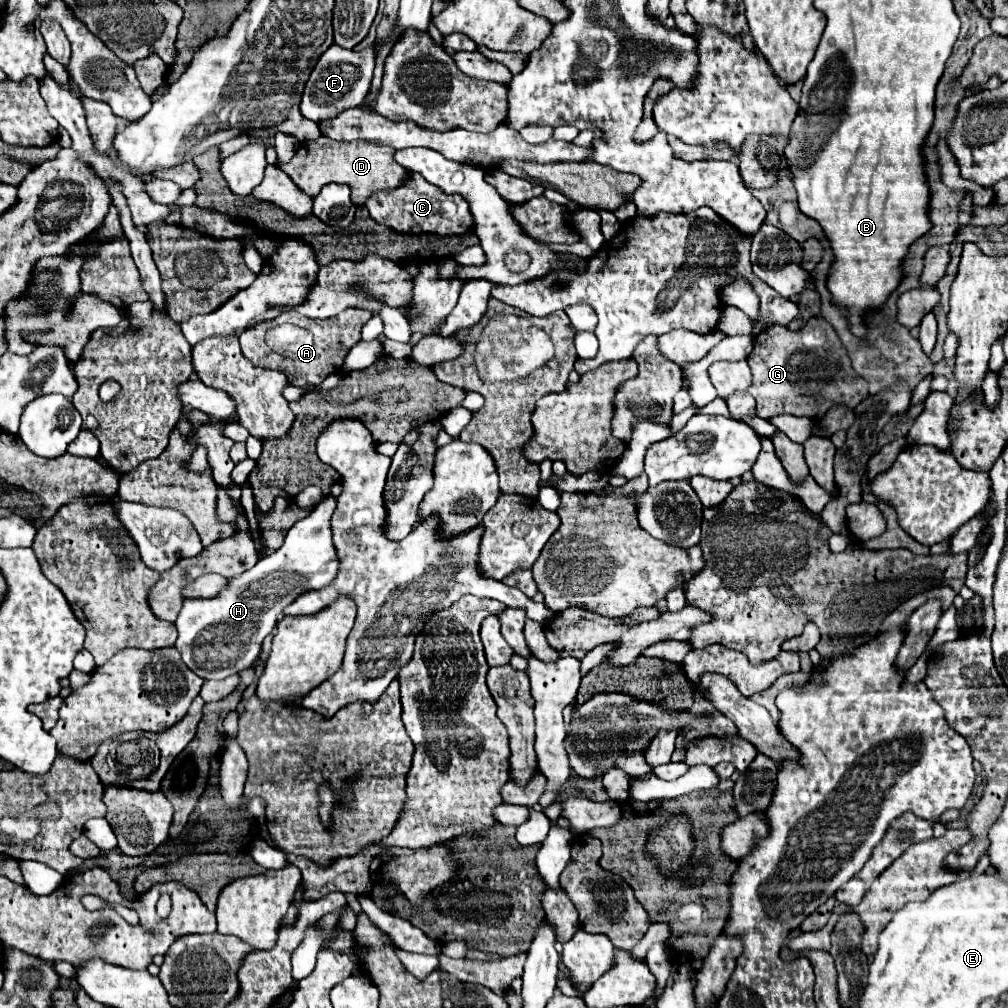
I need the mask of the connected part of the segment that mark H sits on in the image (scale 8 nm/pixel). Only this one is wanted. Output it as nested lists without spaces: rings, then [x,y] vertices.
[[[326,496],[306,518],[298,520],[286,534],[286,542],[282,548],[270,552],[266,558],[260,558],[254,568],[248,572],[236,576],[230,580],[230,586],[222,590],[216,598],[186,598],[184,606],[178,614],[176,628],[178,628],[178,640],[176,640],[176,650],[182,654],[184,664],[200,678],[204,680],[222,680],[226,676],[232,676],[256,660],[260,654],[260,644],[268,636],[268,632],[274,628],[274,622],[280,618],[282,610],[292,604],[300,594],[326,588],[328,584],[334,582],[334,576],[338,576],[338,552],[332,544],[332,528],[330,528],[330,518],[336,506],[334,496]]]

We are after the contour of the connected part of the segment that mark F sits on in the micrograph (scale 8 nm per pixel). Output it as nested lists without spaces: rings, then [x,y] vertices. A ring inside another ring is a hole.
[[[378,42],[370,44],[364,50],[346,50],[338,44],[332,44],[320,56],[316,68],[310,74],[310,80],[306,82],[302,104],[300,104],[302,114],[310,120],[322,122],[322,120],[334,118],[338,112],[342,112],[346,108],[360,106],[370,90],[370,80],[372,80],[376,56],[378,56]]]

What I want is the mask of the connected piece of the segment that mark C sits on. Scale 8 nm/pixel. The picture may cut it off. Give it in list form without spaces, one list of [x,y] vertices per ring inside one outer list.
[[[412,174],[396,190],[378,192],[376,196],[370,196],[370,200],[366,200],[366,208],[378,224],[384,224],[396,232],[432,232],[440,236],[452,236],[464,234],[474,226],[468,202],[462,196],[448,196],[418,174]]]

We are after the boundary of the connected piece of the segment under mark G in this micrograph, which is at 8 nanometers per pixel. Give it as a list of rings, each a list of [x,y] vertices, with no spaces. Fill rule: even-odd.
[[[810,318],[800,332],[784,326],[768,326],[754,338],[754,350],[746,360],[754,378],[748,392],[756,400],[760,418],[792,414],[820,422],[832,406],[854,408],[868,396],[866,380],[852,370],[838,334],[822,318]]]

